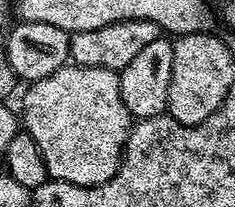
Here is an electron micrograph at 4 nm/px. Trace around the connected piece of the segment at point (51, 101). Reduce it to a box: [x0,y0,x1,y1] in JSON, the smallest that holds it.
[22,62,134,188]

